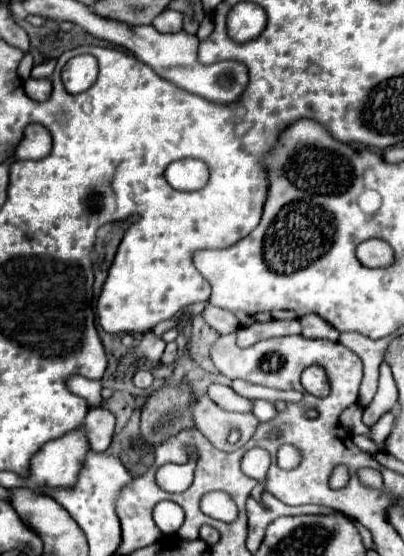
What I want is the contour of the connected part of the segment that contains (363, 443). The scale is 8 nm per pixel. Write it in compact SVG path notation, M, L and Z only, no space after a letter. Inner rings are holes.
M353 435L351 439L357 447L372 454L385 450L385 442L382 443L382 445L378 445L374 443L367 435Z

